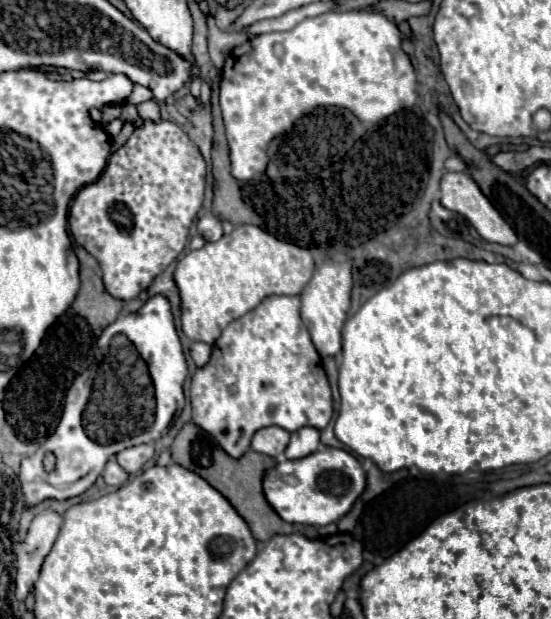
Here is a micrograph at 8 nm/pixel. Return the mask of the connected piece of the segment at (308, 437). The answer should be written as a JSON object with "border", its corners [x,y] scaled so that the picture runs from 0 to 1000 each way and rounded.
{"border":[[[552,688],[526,701],[526,714],[515,727],[519,740],[548,740],[552,733],[566,733],[581,724],[581,695],[566,688]]]}

